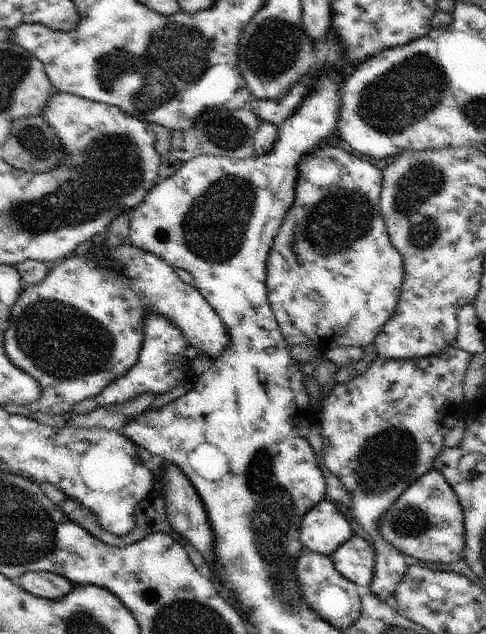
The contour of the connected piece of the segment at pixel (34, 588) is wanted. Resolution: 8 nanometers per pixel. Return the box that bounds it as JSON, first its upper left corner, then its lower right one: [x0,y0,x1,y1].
[16,571,74,599]

